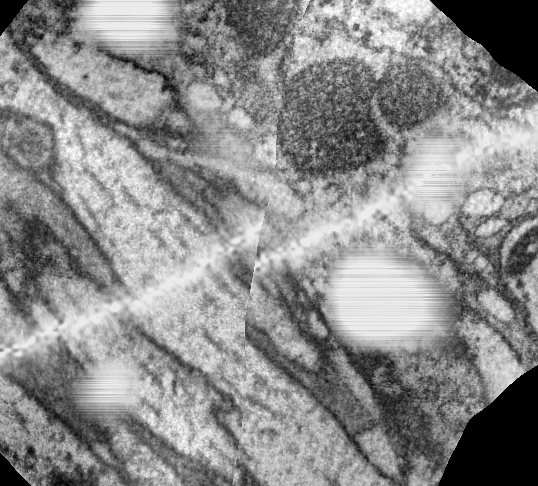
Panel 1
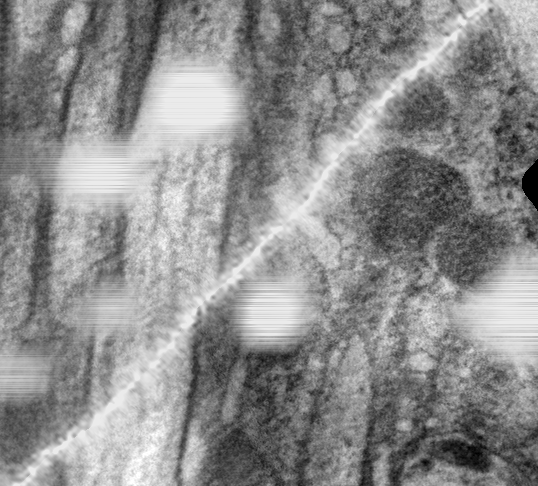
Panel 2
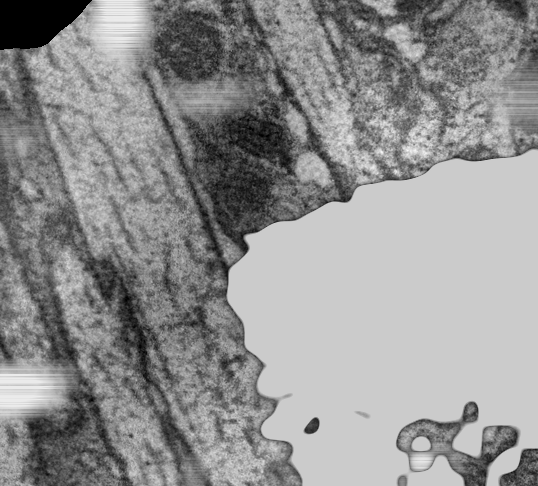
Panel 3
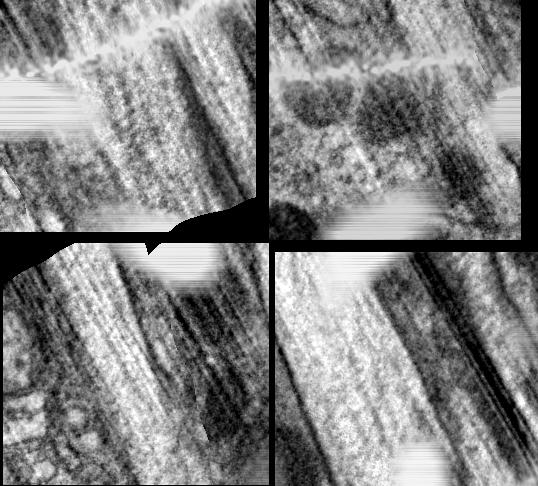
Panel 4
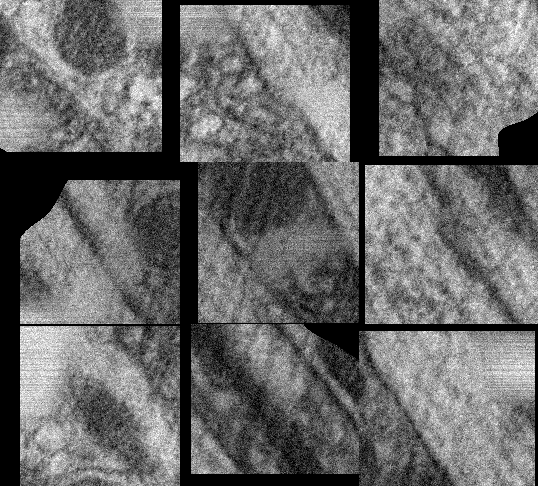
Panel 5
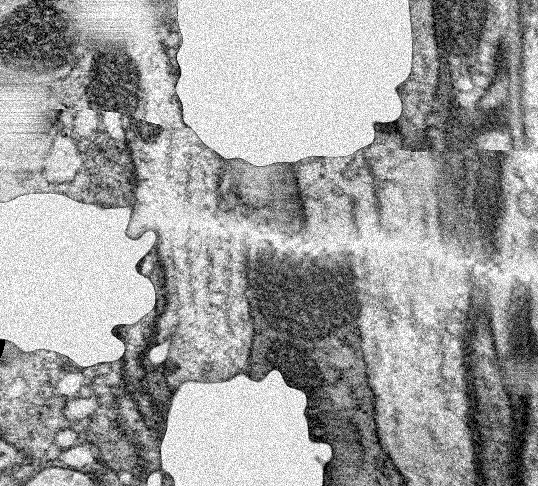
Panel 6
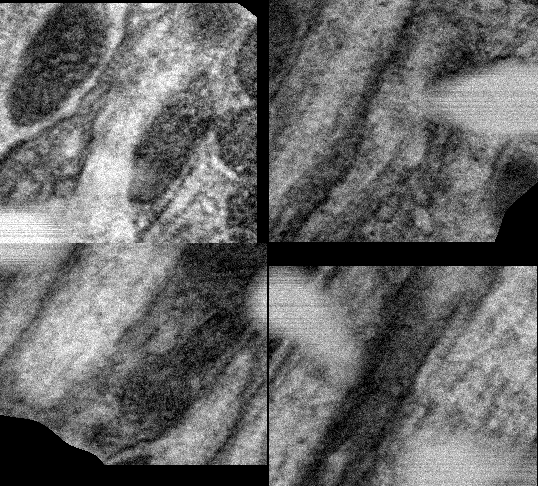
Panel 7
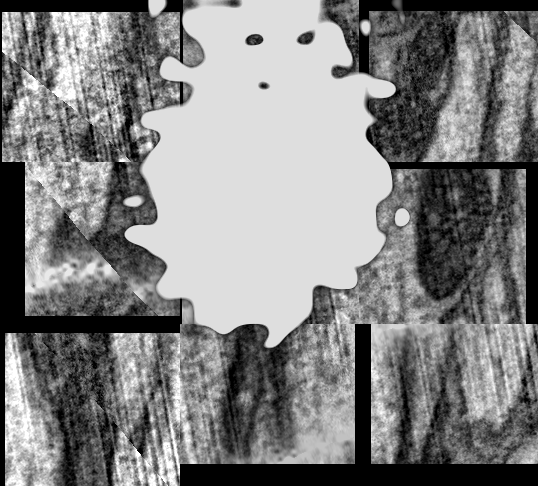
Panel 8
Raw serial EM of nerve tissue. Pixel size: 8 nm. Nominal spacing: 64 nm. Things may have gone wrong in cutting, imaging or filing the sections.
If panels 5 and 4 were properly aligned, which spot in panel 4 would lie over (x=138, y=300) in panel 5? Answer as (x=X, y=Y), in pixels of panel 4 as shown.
(x=153, y=330)

